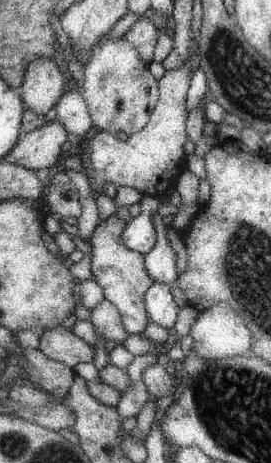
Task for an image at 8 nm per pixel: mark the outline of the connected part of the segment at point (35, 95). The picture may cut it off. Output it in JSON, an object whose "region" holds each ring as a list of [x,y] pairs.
{"region":[[[41,57],[26,66],[17,92],[24,107],[36,115],[45,115],[62,95],[63,84],[62,75],[53,60]]]}

